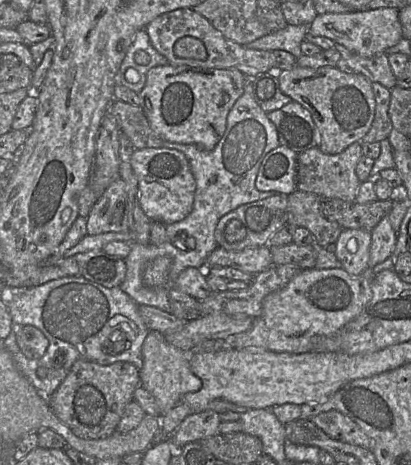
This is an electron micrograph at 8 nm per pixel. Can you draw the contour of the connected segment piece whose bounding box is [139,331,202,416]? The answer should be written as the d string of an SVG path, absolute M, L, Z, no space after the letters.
M149 331L142 345L143 365L139 370L140 386L156 400L161 416L181 403L181 398L190 392L197 392L202 381L191 370L190 354L169 344L162 333Z

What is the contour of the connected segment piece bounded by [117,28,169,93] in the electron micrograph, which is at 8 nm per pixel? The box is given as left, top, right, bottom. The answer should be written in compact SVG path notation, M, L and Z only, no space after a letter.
M145 28L138 30L134 36L117 73L117 83L139 93L145 83L147 72L154 66L169 64L151 44Z

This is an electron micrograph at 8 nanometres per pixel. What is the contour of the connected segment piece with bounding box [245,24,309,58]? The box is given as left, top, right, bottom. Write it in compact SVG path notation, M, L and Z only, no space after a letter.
M287 24L284 28L267 33L266 35L246 44L251 49L258 50L286 50L299 58L301 52L301 42L306 39L309 25Z

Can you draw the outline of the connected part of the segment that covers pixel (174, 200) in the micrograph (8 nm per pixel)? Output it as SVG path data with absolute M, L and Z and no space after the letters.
M165 147L136 149L130 162L139 184L139 203L149 219L171 224L191 213L196 181L182 152Z

